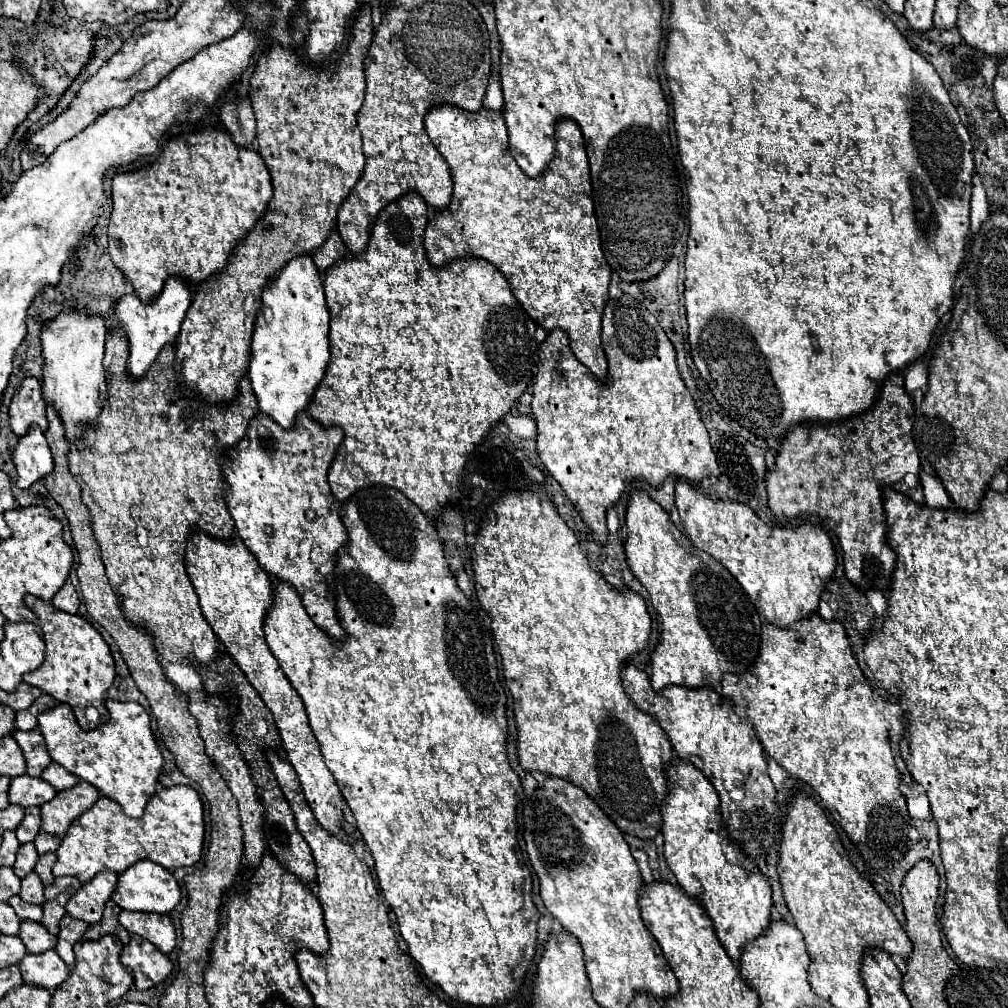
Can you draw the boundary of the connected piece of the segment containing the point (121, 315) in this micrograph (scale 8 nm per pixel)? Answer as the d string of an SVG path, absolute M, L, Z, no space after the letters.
M172 277L166 279L166 285L162 289L162 293L152 301L152 303L142 303L138 299L136 293L124 295L118 305L114 307L114 313L110 317L106 317L106 327L122 327L128 335L128 343L130 343L130 359L128 359L128 369L132 373L132 377L142 377L150 365L154 363L156 355L160 353L160 349L166 343L174 343L180 331L180 325L186 317L186 311L190 307L192 301L192 287L188 285L188 281L184 281L182 277Z

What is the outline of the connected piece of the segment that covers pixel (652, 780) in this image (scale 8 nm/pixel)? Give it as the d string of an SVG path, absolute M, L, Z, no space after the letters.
M532 485L532 489L526 491L508 491L502 493L502 497L496 503L490 503L490 507L484 511L482 523L476 531L476 543L472 545L472 571L474 571L474 583L476 583L476 595L484 611L492 619L492 635L498 645L498 653L502 657L502 673L504 681L512 693L514 701L514 719L518 729L518 761L524 771L542 771L546 775L556 775L562 779L568 779L570 783L582 787L596 803L598 807L622 829L622 833L630 833L638 839L654 839L654 835L662 827L660 817L660 801L668 795L666 787L666 775L664 765L674 759L674 751L670 745L668 735L664 729L658 727L656 717L644 713L638 709L628 695L624 693L624 687L620 683L620 673L624 665L628 665L628 659L632 653L642 651L646 647L648 635L650 635L650 615L646 611L644 599L632 591L632 589L616 589L610 583L604 581L604 577L590 567L590 561L580 551L580 543L572 529L562 521L558 515L554 503L548 499L544 489L540 485Z

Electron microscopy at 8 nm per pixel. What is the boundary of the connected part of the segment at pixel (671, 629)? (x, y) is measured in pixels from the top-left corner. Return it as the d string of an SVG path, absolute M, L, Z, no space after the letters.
M632 491L626 527L628 567L648 589L662 623L660 645L654 647L650 659L652 687L656 691L668 685L718 687L726 671L746 673L758 657L762 621L732 573L706 551L696 549L646 491Z

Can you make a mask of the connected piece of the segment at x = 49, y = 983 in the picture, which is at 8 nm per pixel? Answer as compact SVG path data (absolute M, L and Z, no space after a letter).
M56 951L44 953L28 953L20 963L22 981L28 985L38 985L48 991L54 991L60 983L64 983L70 975L70 969L60 961Z

